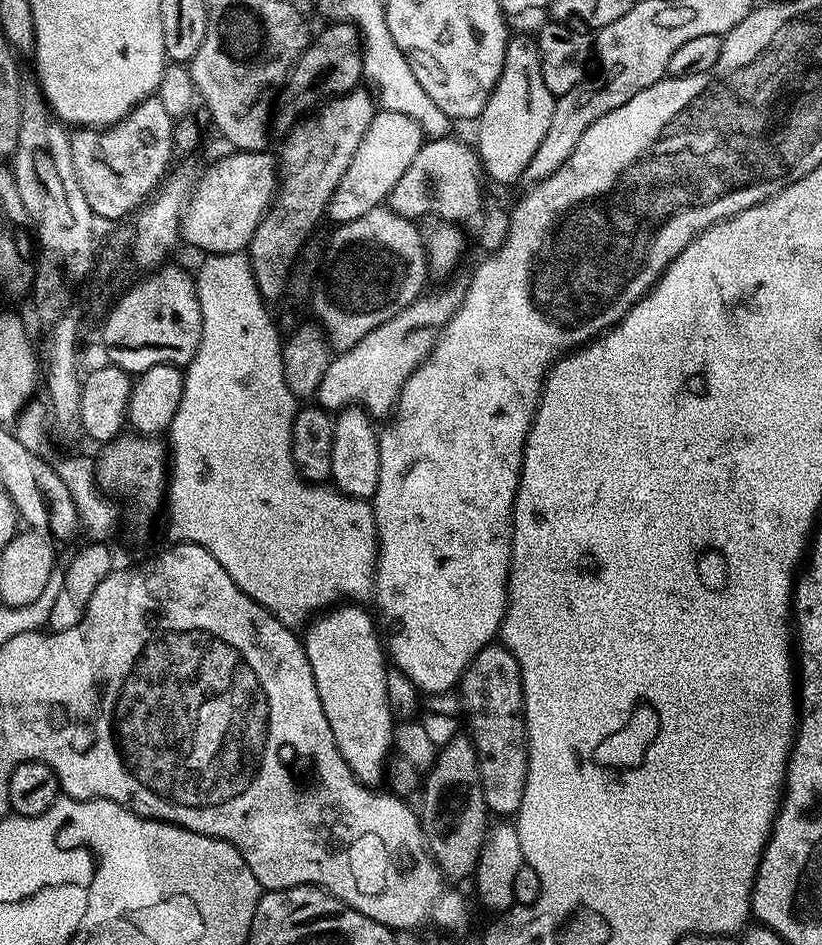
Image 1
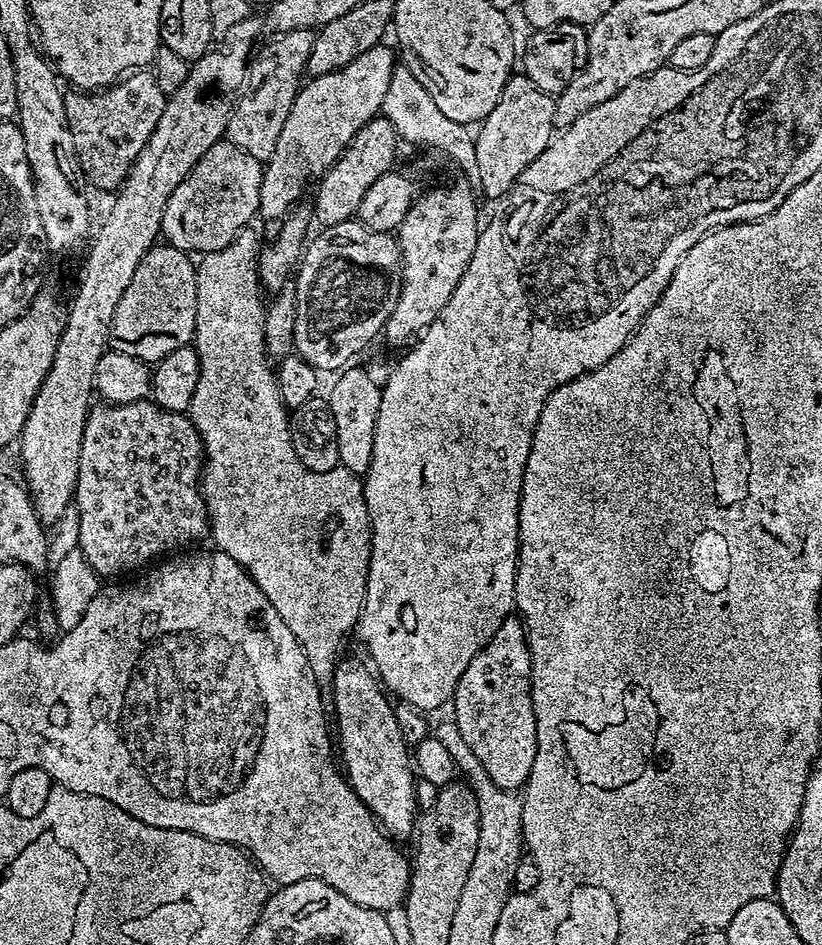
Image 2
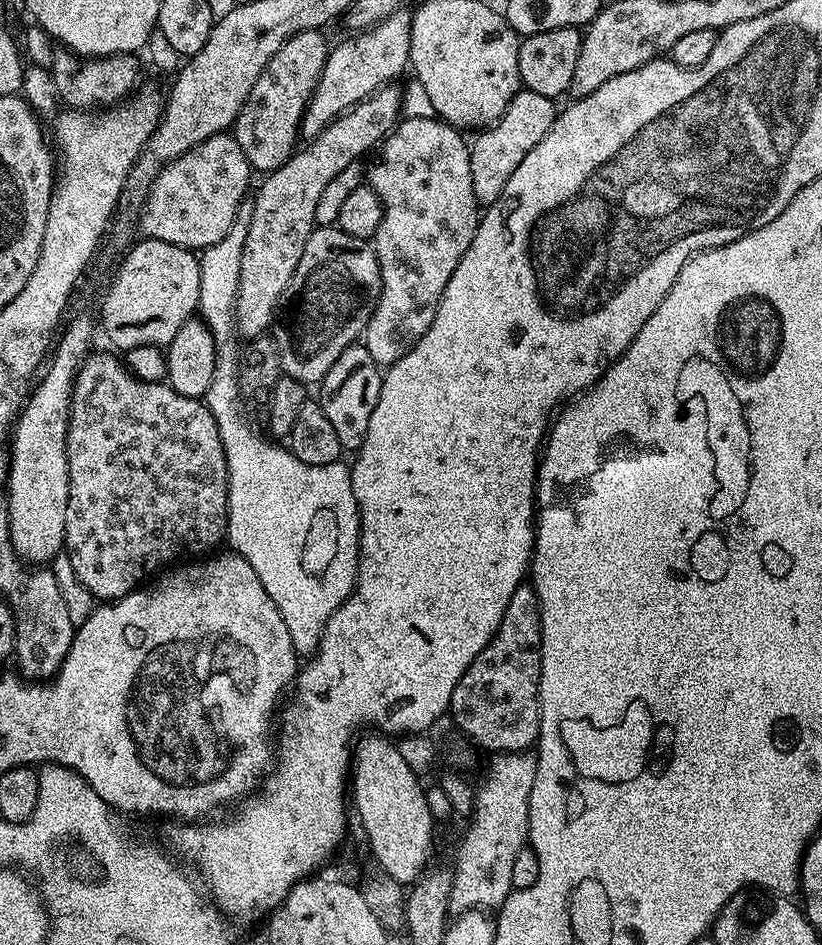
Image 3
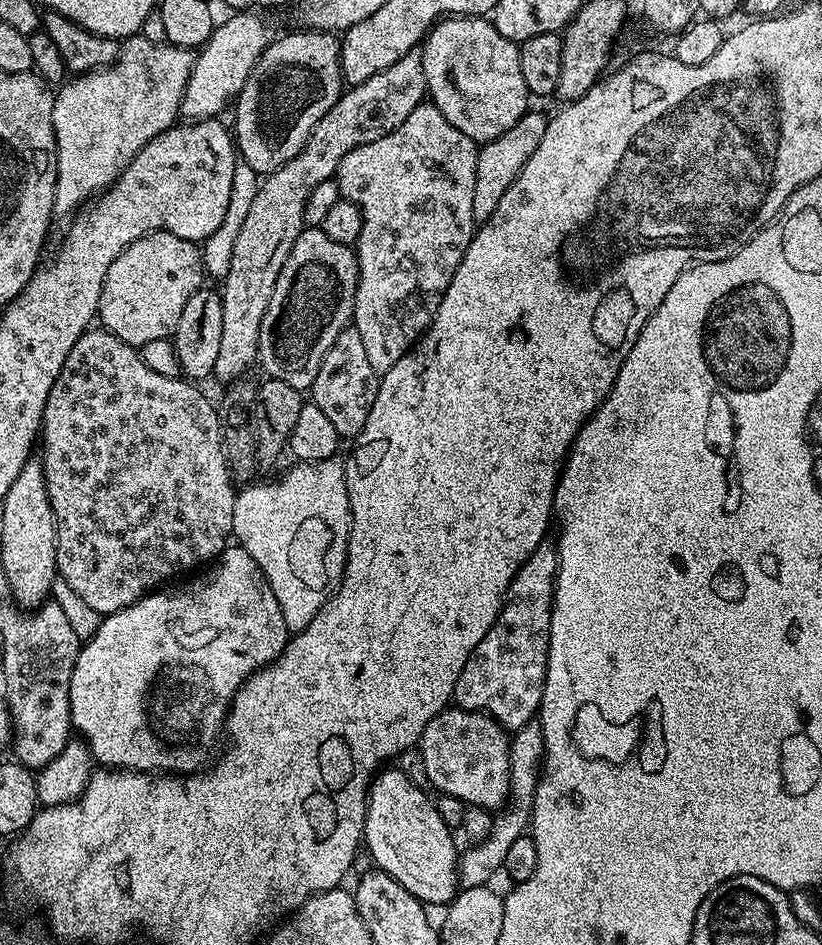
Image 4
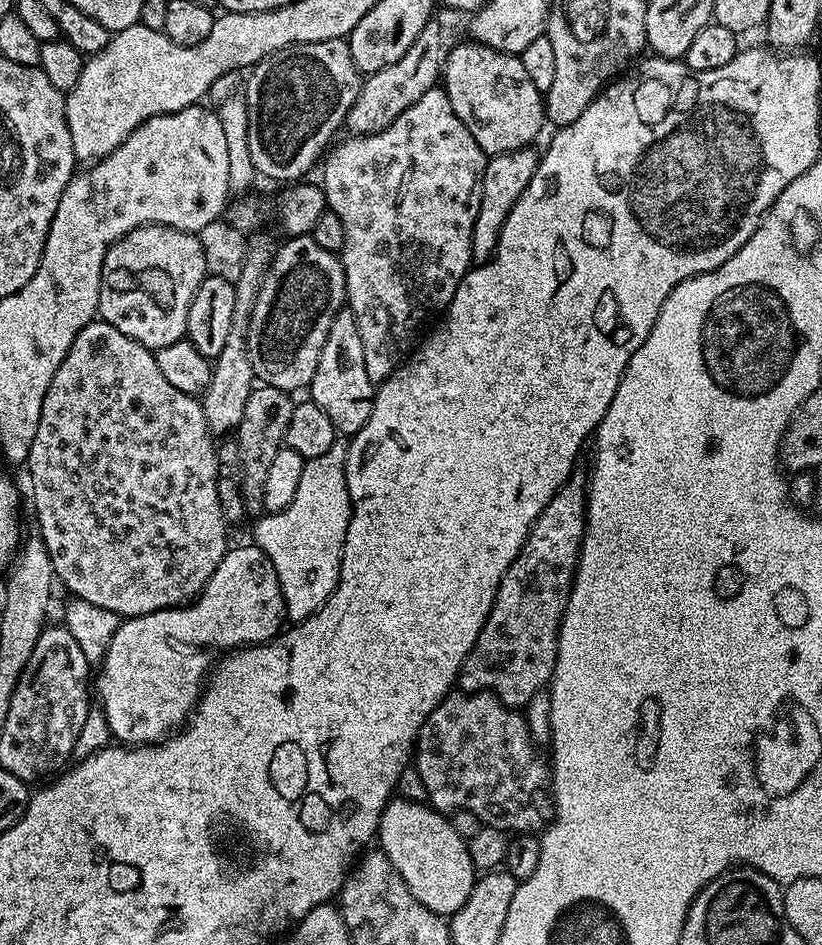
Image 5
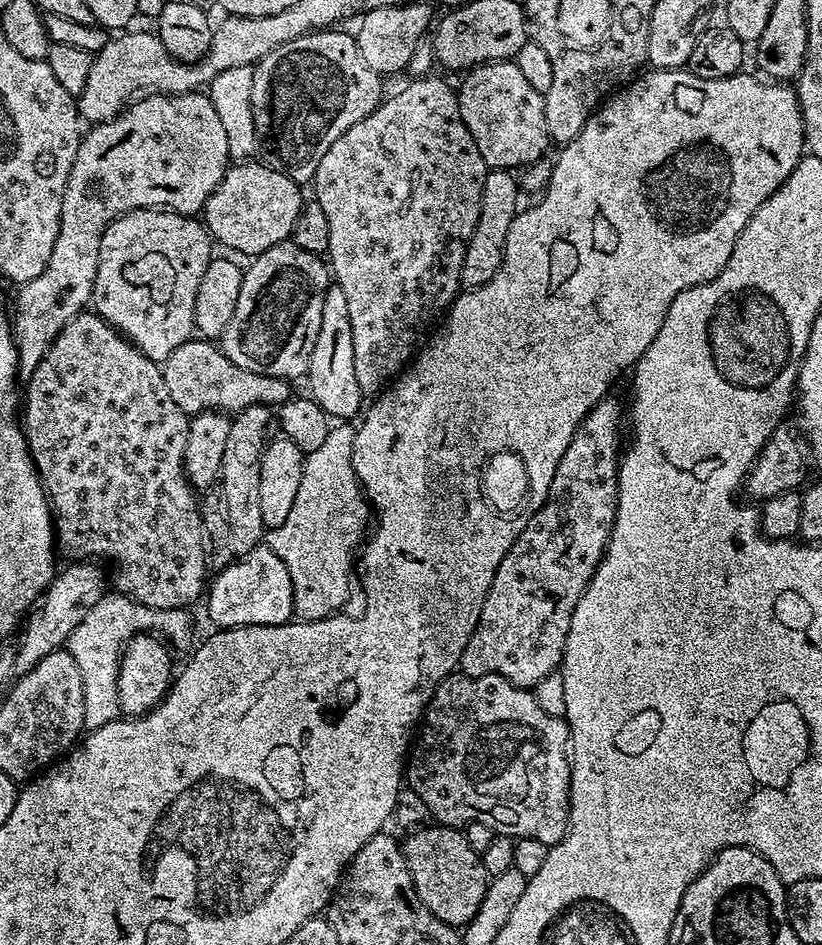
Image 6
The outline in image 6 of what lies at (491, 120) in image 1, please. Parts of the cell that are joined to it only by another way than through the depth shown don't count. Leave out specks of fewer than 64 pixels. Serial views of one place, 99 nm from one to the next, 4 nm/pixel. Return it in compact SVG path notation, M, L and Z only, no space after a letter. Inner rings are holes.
M489 170L482 182L482 206L478 214L478 226L474 226L474 234L470 234L470 242L466 246L466 258L462 258L461 289L477 288L494 274L498 274L498 266L502 266L502 258L506 250L506 234L510 234L510 222L514 222L517 212L521 211L522 193L517 177L508 170Z

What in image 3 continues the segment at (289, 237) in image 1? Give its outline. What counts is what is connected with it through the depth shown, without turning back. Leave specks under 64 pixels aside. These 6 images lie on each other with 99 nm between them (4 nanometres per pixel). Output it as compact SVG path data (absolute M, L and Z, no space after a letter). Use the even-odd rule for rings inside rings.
M401 10L390 14L373 28L365 32L349 35L340 45L333 47L328 53L322 74L318 78L318 86L312 95L312 101L306 106L304 117L300 120L299 135L304 138L317 136L318 133L341 116L349 112L358 102L362 102L370 94L374 94L385 84L399 81L404 68L409 67L410 34L412 33L413 13Z

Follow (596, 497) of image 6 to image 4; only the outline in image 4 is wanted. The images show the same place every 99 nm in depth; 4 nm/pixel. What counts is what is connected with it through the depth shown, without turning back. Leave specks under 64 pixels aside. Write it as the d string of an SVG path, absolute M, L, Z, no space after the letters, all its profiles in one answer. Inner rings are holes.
M552 542L539 544L508 583L504 605L494 626L474 646L474 654L462 666L452 691L455 707L493 716L509 733L537 719L544 702L546 666L552 647L552 599L558 575L558 553Z

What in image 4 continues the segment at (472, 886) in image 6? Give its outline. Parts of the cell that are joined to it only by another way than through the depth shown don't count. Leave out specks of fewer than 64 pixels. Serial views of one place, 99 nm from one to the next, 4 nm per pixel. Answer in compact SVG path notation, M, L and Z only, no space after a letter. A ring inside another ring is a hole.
M388 767L375 773L368 790L363 847L366 852L368 848L376 863L373 865L379 871L390 874L394 882L406 886L421 904L447 906L460 888L460 865L456 844L452 841L453 829L442 822L433 797L428 797L425 789L414 786L399 768Z

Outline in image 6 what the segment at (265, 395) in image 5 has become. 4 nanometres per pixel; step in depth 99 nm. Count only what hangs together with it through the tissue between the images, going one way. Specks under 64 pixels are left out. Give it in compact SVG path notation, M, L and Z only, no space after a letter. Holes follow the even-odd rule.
M255 404L231 417L230 434L222 453L222 466L218 487L226 498L226 515L230 518L230 546L237 557L261 547L266 529L261 511L262 462L266 441L269 439L268 423L274 420L274 412L269 405Z

